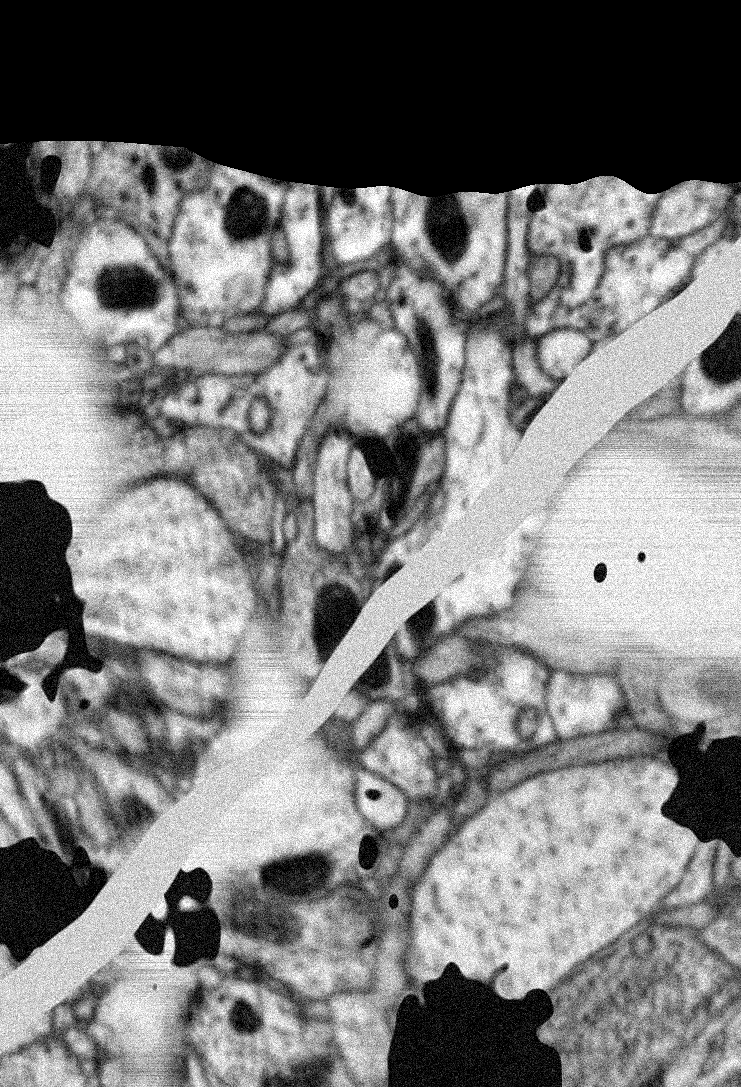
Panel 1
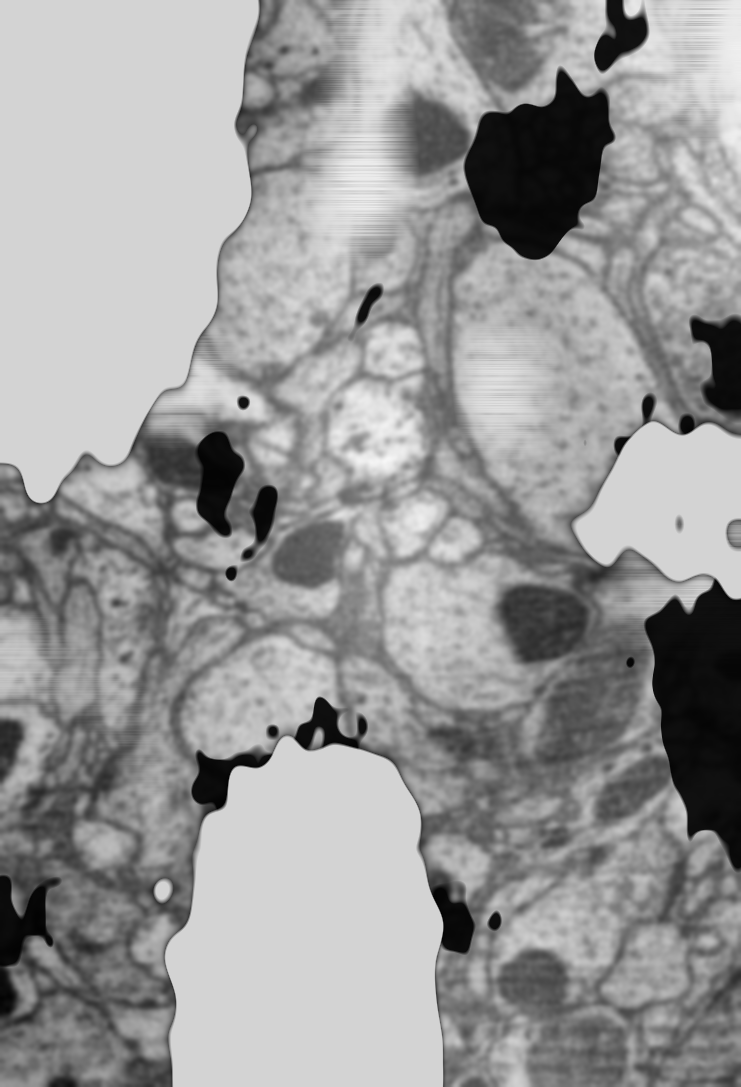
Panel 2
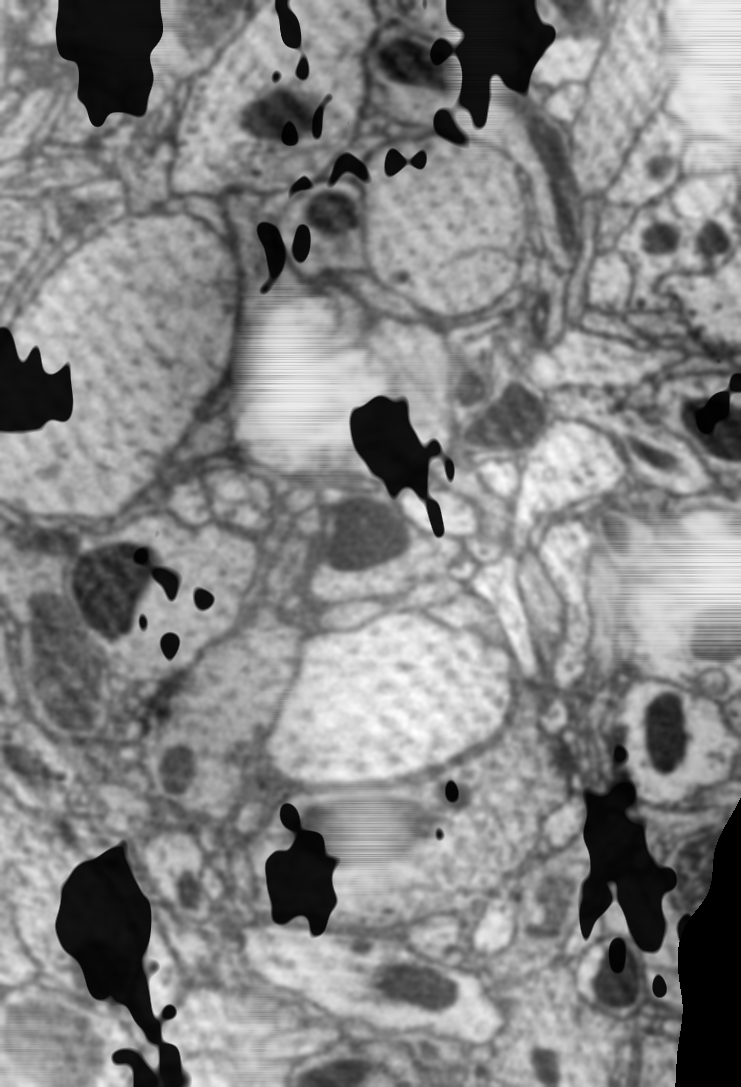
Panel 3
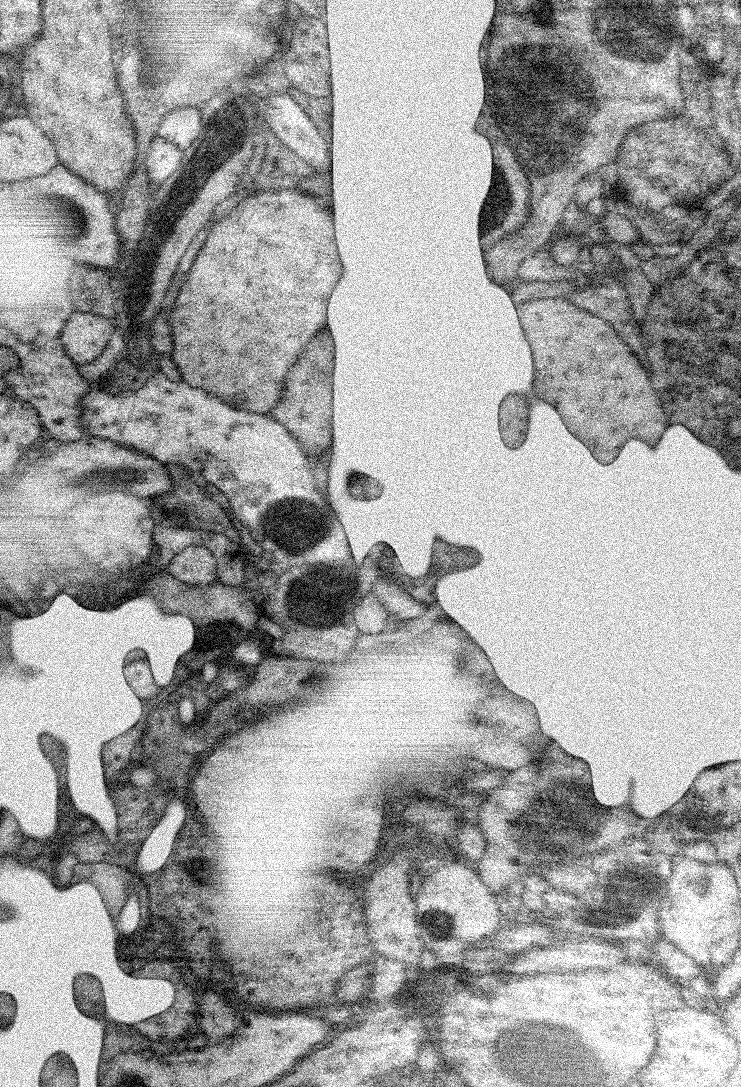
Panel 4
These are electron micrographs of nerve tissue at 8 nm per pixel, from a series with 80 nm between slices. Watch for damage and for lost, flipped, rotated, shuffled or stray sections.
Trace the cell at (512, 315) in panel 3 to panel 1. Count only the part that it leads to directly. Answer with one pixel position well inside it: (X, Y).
(471, 577)

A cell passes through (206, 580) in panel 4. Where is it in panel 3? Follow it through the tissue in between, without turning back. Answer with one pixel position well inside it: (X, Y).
(501, 478)

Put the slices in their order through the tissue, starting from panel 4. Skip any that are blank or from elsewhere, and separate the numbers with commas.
4, 1, 2, 3

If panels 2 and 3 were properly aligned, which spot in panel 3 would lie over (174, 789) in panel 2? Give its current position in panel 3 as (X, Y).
(503, 773)

